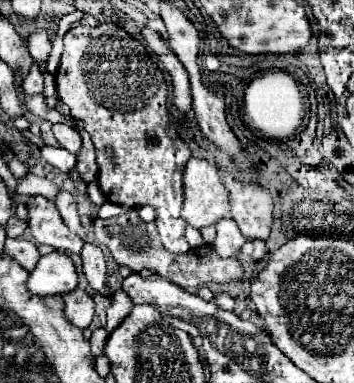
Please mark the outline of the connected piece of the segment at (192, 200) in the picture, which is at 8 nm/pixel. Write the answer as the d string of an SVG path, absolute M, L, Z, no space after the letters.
M190 158L184 166L184 208L182 218L194 226L210 226L230 214L228 190L222 184L220 170L208 160Z

